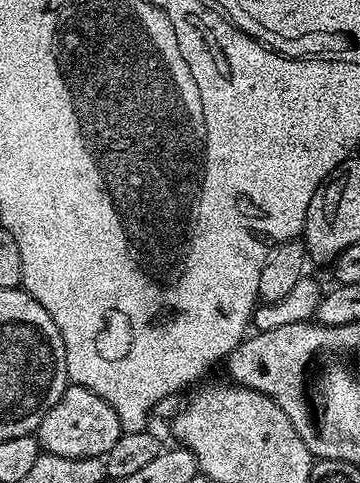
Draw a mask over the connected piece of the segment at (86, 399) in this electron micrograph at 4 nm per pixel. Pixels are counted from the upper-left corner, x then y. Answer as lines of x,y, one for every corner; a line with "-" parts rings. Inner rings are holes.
66,386
59,401
43,417
35,432
44,454
72,459
99,459
105,456
122,435
119,413
91,389

